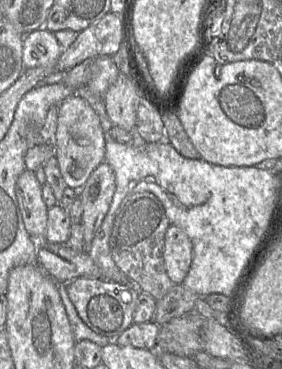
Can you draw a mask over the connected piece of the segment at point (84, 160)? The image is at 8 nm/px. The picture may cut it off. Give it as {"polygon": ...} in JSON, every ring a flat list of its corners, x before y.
{"polygon":[[72,94,59,104,55,134,56,158,61,175,68,187,80,190,91,173,105,160,105,134,98,115,77,94]]}

